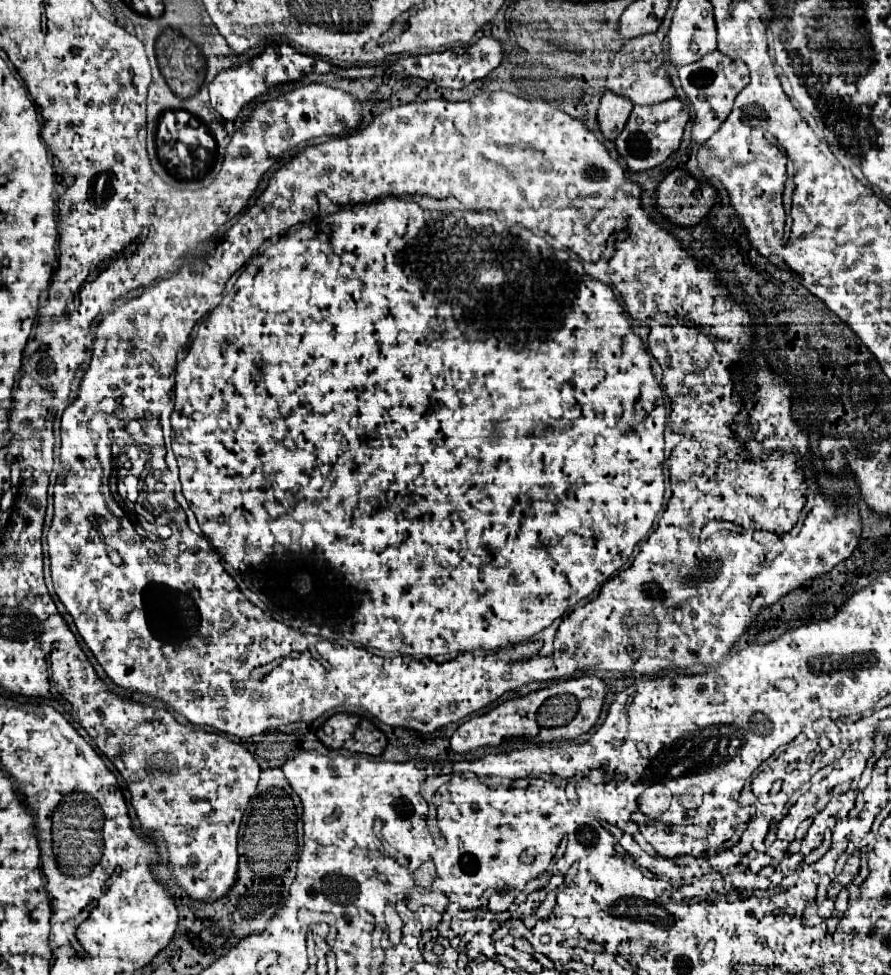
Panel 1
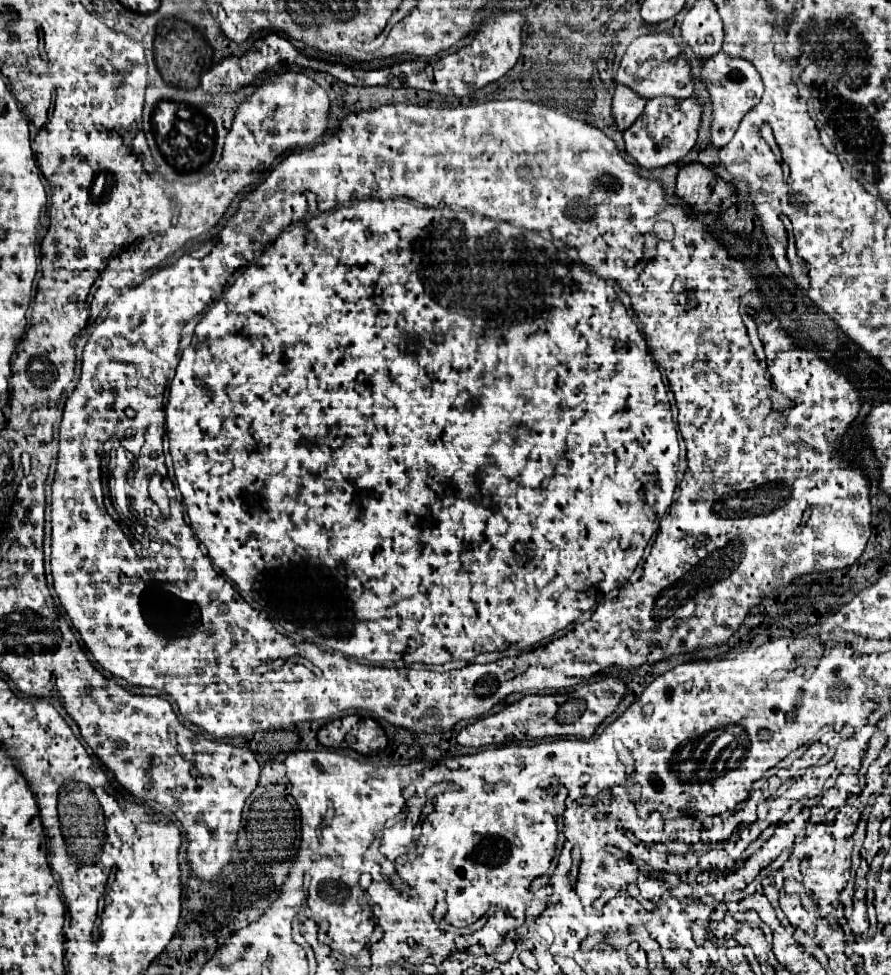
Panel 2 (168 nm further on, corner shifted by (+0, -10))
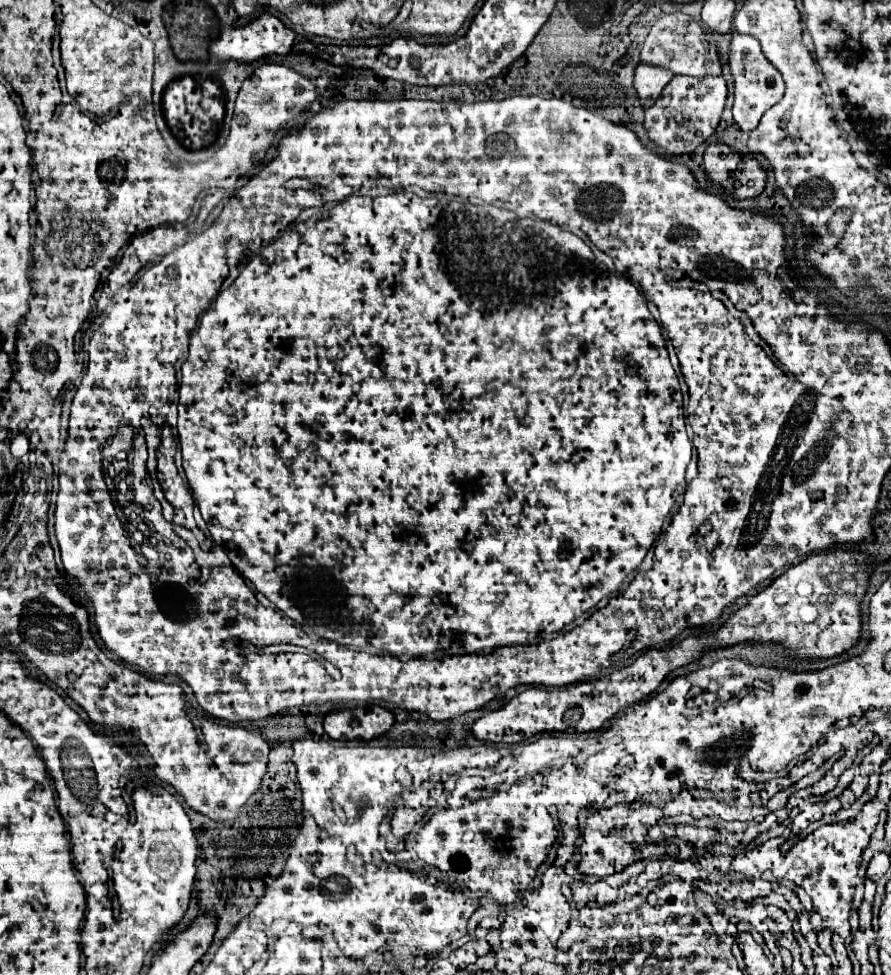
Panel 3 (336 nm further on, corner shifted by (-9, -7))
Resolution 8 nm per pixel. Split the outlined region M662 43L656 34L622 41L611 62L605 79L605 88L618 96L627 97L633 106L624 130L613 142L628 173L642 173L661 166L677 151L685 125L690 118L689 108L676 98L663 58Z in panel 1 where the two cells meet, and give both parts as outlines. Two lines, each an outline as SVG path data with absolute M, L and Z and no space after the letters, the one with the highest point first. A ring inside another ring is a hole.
M656 34L622 41L621 49L611 62L605 88L618 96L627 97L632 106L652 106L675 98L675 89L664 66L662 52L662 43Z
M676 97L652 106L633 106L624 130L613 141L619 157L625 161L628 173L642 173L661 166L677 151L690 118L689 111Z

